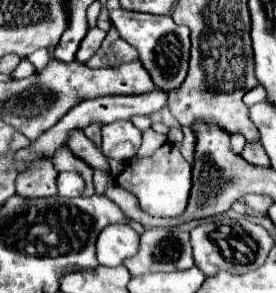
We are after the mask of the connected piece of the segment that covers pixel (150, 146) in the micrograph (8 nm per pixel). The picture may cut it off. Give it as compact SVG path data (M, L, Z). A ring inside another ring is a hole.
M154 129L144 131L144 141L142 141L142 147L140 147L140 151L136 153L136 157L150 157L164 141L166 141L166 135L156 133Z

